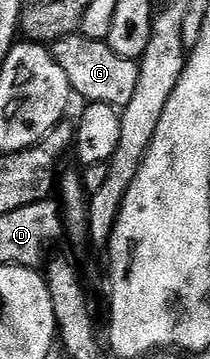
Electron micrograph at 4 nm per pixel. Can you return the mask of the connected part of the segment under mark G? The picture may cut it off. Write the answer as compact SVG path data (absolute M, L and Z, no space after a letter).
M73 33L63 39L55 40L51 44L50 50L56 56L59 64L66 69L67 76L70 77L72 90L77 96L80 95L88 103L108 103L111 107L123 109L134 97L134 89L138 89L140 80L140 65L135 59L127 59L114 49L103 39L85 39L79 34Z

